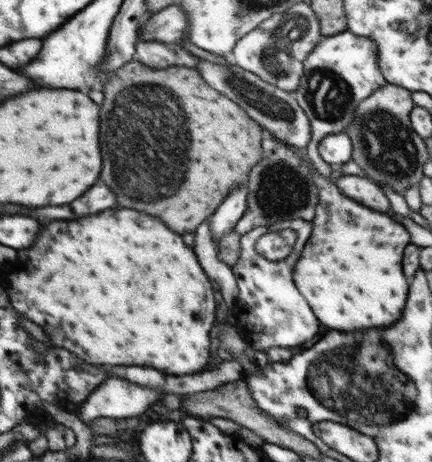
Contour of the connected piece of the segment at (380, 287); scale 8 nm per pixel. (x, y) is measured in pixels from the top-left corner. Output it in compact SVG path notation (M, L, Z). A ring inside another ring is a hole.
M281 142L309 162L319 188L311 237L294 268L297 290L309 301L315 317L329 329L351 331L393 325L407 303L409 283L403 275L403 249L410 241L409 231L391 217L347 199L334 183L321 177L305 149Z

